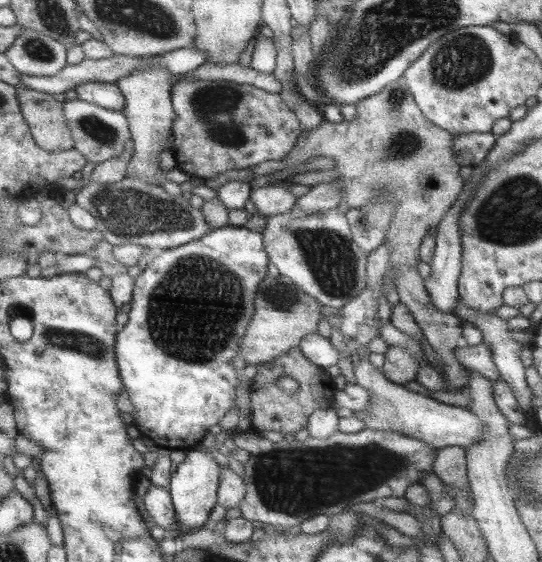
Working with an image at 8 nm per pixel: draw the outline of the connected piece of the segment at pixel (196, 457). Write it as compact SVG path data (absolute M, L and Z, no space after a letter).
M198 446L185 449L184 460L174 466L168 484L169 494L177 517L177 532L191 532L209 523L208 514L217 504L217 487L220 481L220 466L210 454Z

